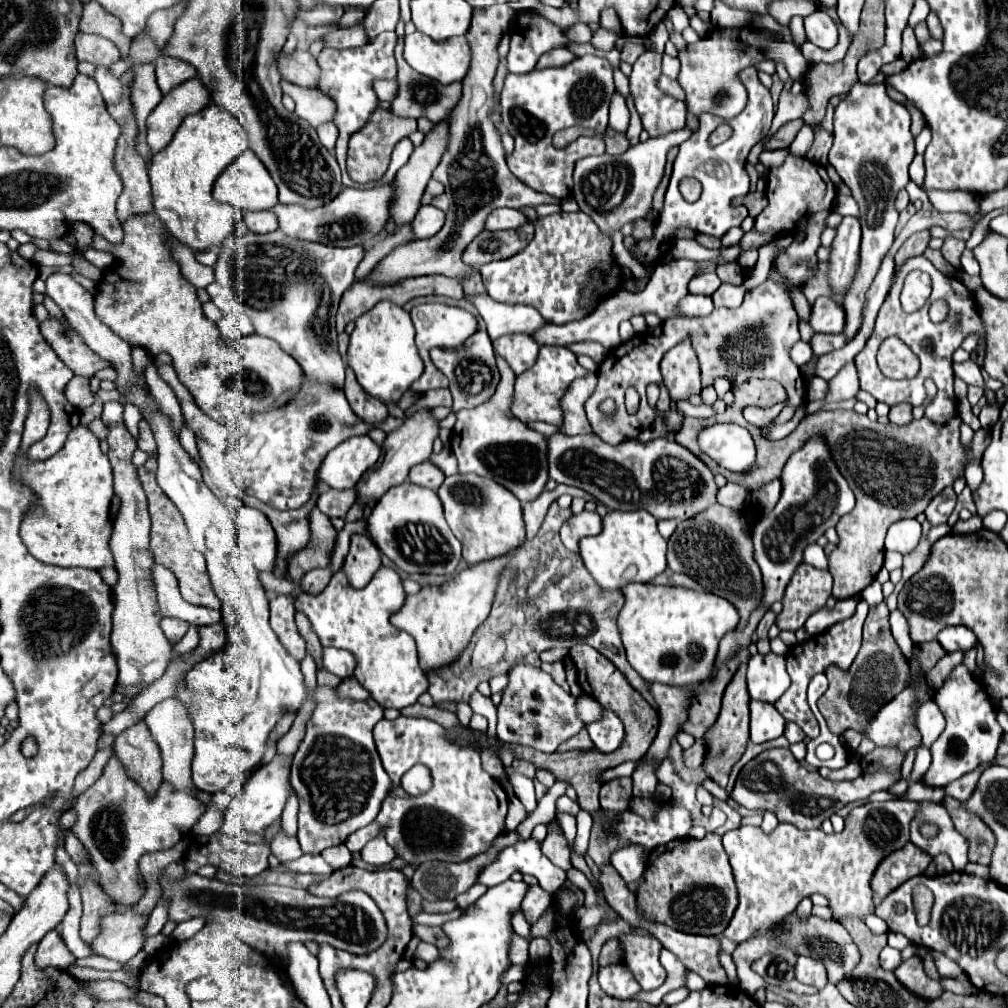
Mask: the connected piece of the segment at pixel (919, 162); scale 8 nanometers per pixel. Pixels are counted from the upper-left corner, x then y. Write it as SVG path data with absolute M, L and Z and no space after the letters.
M916 155L909 166L910 179L917 185L921 186L925 178L925 165L923 155Z

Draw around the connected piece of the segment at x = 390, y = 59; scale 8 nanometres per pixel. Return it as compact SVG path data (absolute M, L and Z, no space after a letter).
M382 32L378 34L376 40L368 42L366 46L360 48L348 48L348 50L334 50L334 48L324 48L318 56L318 66L320 66L320 78L318 78L318 90L326 94L330 100L336 104L336 114L334 114L334 124L340 130L338 142L336 142L336 158L342 168L342 184L344 186L358 186L358 188L374 188L374 186L386 186L388 182L394 180L396 172L408 162L414 146L409 138L402 139L396 144L394 152L391 154L390 166L388 172L384 174L384 180L380 184L356 184L346 170L346 152L348 152L348 140L354 132L364 126L364 122L370 118L372 110L378 106L378 98L372 90L372 82L376 78L386 78L392 80L396 76L396 60L394 60L394 46L396 46L396 32Z

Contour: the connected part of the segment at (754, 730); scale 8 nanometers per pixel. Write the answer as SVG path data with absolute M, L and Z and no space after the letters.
M750 702L750 740L756 744L774 740L784 734L786 720L776 710L774 704L768 702Z

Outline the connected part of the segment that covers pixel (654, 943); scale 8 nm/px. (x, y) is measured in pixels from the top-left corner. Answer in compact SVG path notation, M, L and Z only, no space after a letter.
M626 934L620 938L624 944L624 964L636 974L636 980L640 982L642 990L654 990L662 986L666 972L658 960L660 954L660 942L652 936L640 936L640 934Z

